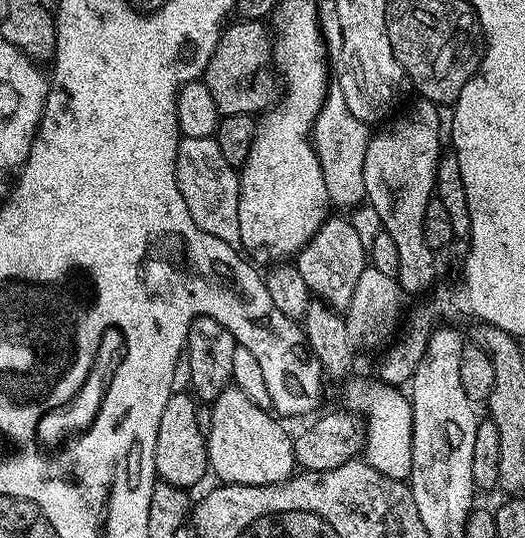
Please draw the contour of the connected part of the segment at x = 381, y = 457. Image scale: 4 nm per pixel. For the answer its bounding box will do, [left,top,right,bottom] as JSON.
[347,383,413,480]

